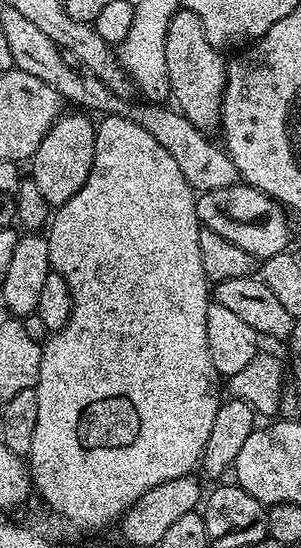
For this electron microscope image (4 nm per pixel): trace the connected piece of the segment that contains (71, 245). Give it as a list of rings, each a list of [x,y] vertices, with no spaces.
[[[105,116],[102,124],[96,125],[97,133],[95,134],[95,158],[91,166],[91,174],[87,178],[87,182],[83,182],[83,186],[69,199],[66,204],[60,205],[52,213],[51,223],[47,228],[47,239],[49,241],[49,267],[54,272],[63,277],[67,282],[67,286],[71,290],[71,298],[73,299],[73,309],[71,310],[71,318],[67,322],[67,326],[63,330],[52,333],[49,339],[44,341],[41,349],[41,365],[39,366],[39,374],[37,375],[36,390],[39,398],[39,418],[35,422],[35,438],[31,438],[31,450],[27,457],[27,467],[31,477],[32,487],[62,516],[65,520],[70,520],[77,528],[105,528],[108,524],[116,525],[124,516],[125,511],[133,505],[137,499],[143,494],[147,494],[147,490],[151,490],[151,486],[159,486],[159,482],[171,482],[180,476],[188,476],[200,465],[201,455],[207,446],[207,438],[211,434],[211,425],[215,423],[215,414],[222,406],[223,395],[217,389],[219,377],[215,366],[211,362],[211,350],[207,350],[207,310],[211,303],[211,284],[205,279],[205,271],[203,270],[203,258],[199,254],[199,234],[201,233],[201,221],[197,219],[197,201],[195,199],[194,189],[190,188],[189,183],[183,178],[183,170],[179,170],[175,158],[171,158],[171,154],[167,154],[167,150],[163,150],[163,146],[159,146],[159,142],[155,142],[155,138],[151,138],[151,134],[147,134],[147,130],[143,130],[143,126],[139,126],[134,120],[129,120],[125,116]]]

